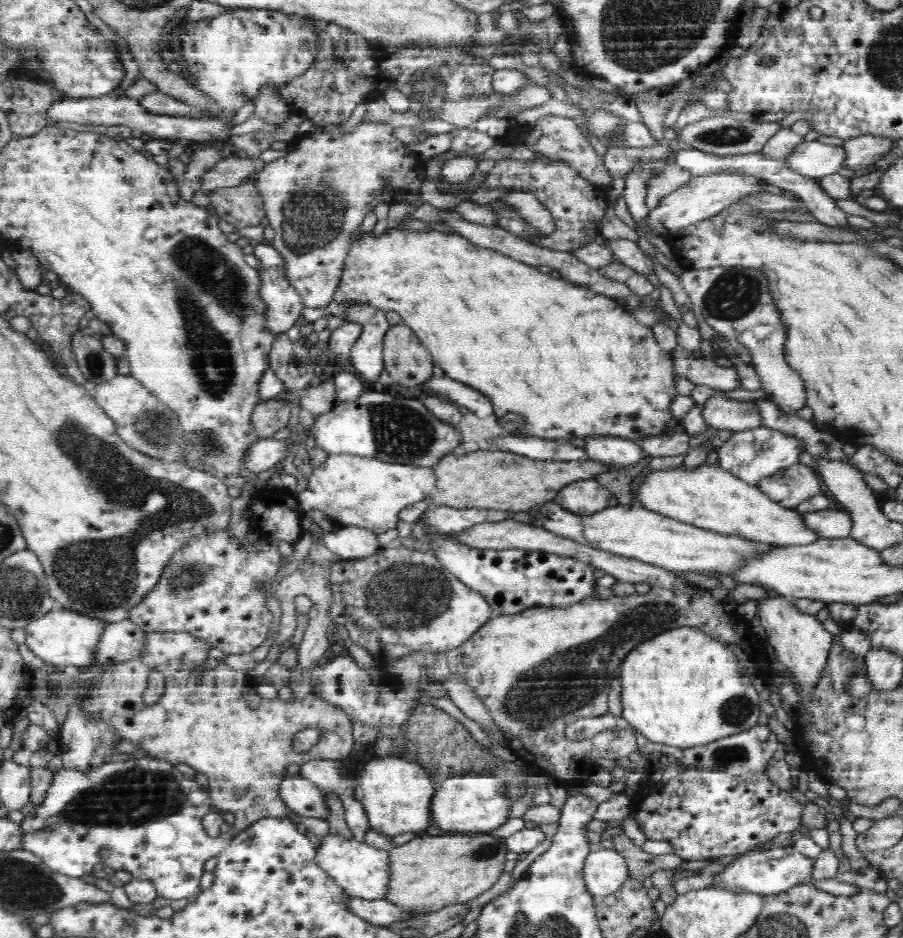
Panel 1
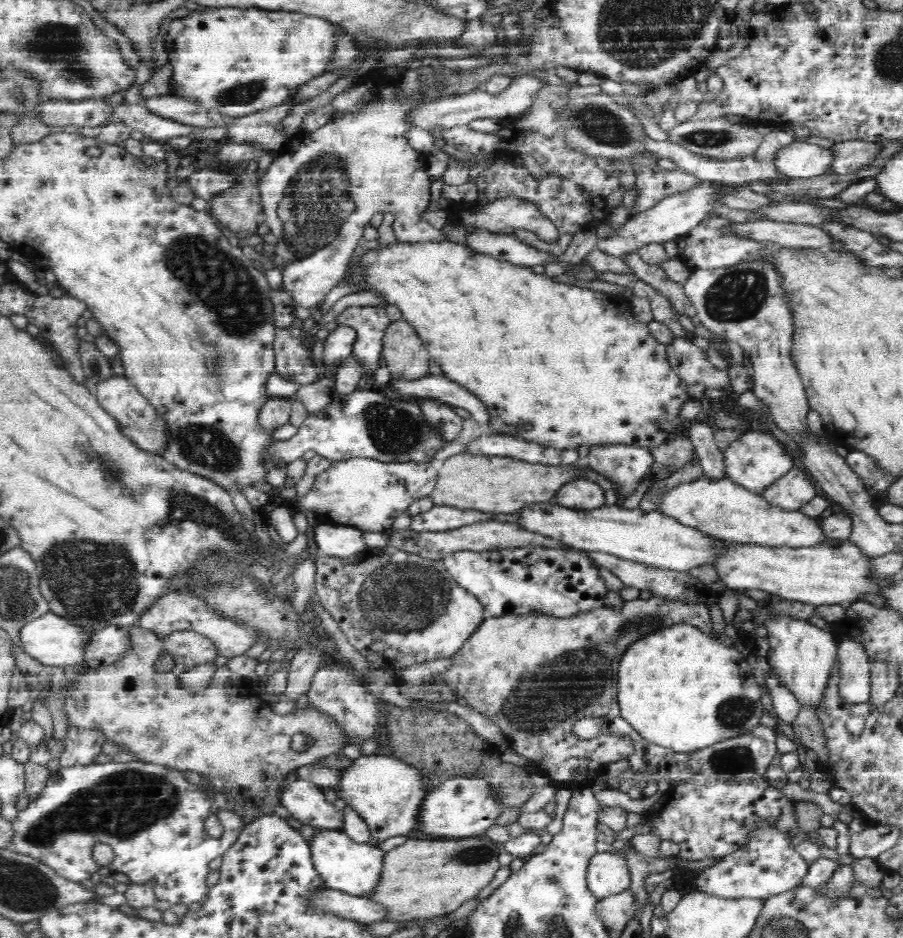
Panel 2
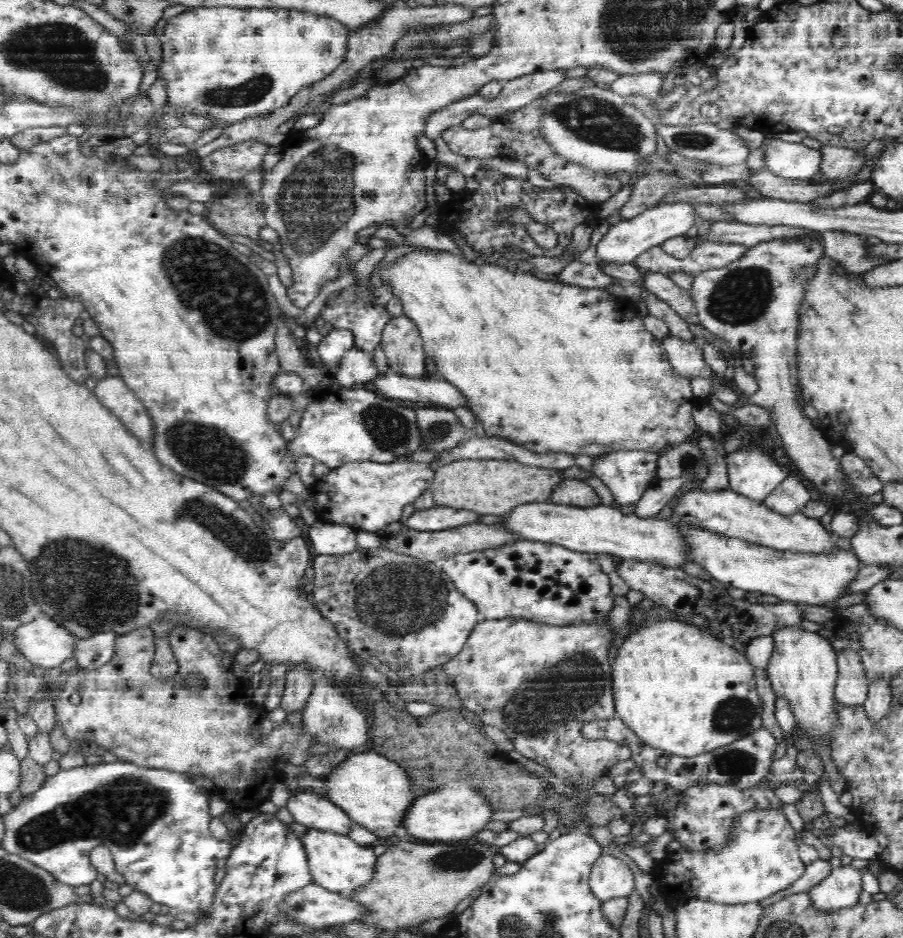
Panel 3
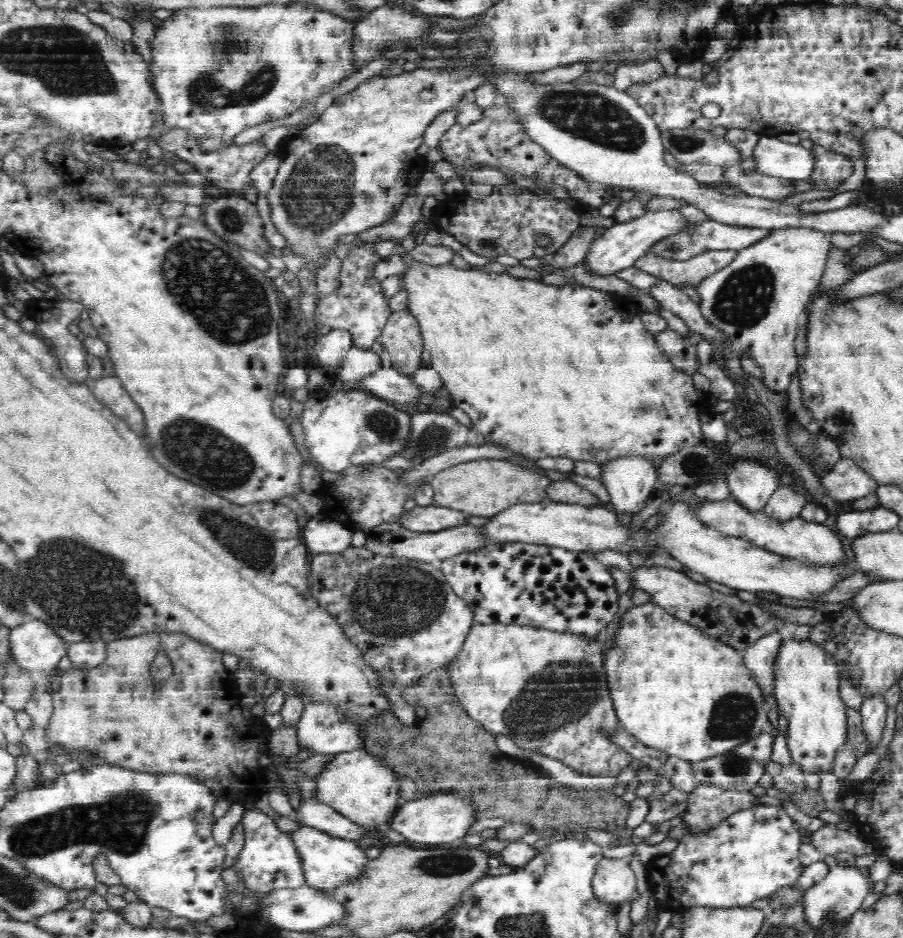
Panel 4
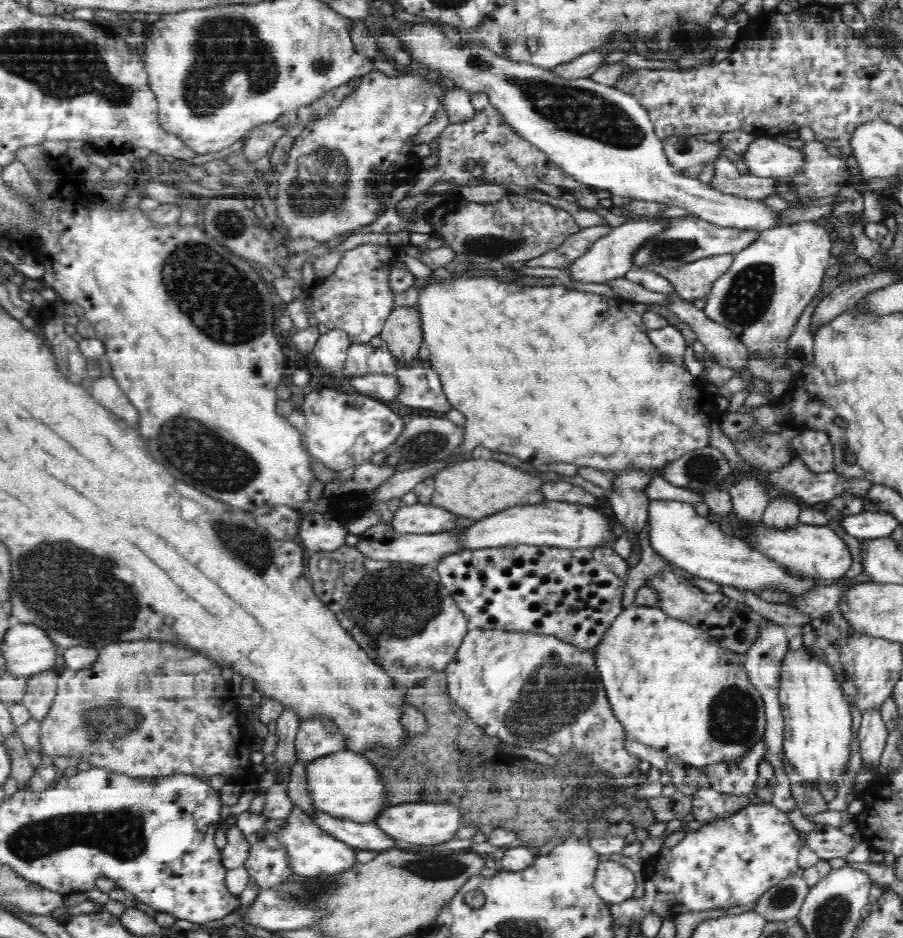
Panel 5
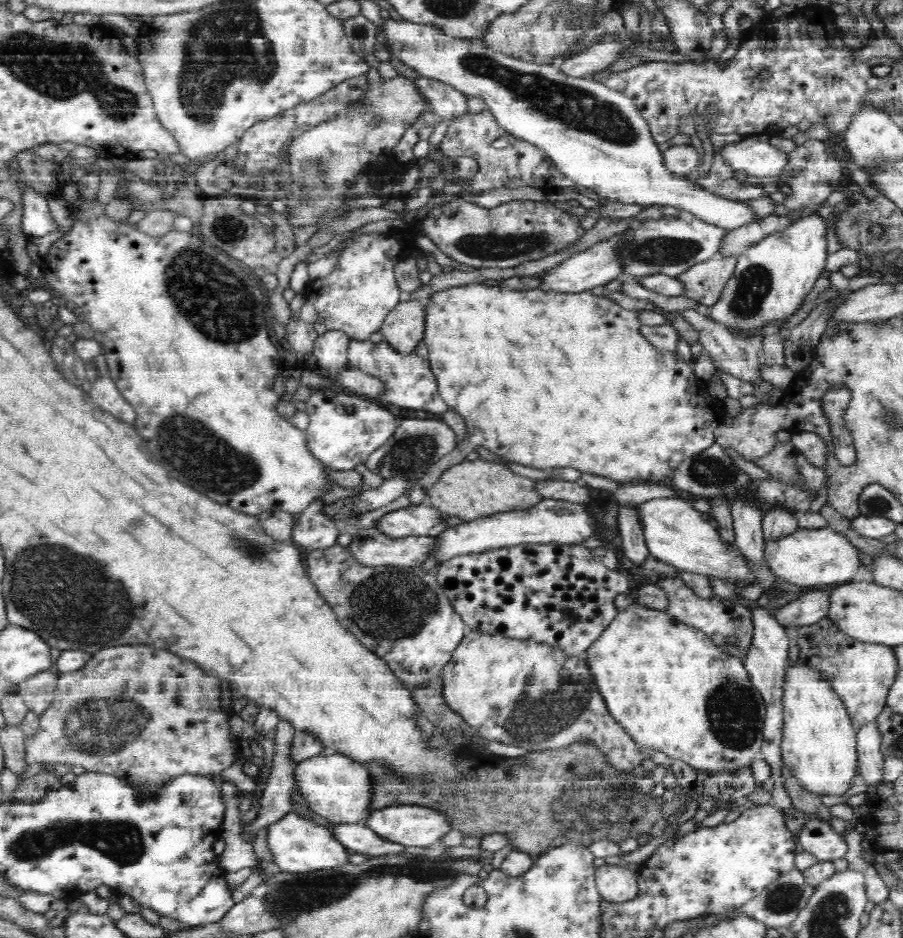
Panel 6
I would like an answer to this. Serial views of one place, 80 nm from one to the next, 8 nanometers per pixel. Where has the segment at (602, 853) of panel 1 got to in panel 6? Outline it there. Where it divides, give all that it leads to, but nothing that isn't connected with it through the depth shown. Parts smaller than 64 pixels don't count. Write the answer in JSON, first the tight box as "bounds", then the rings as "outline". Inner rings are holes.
{"bounds":[595,864,639,903],"outline":[[[603,864],[597,867],[595,883],[604,901],[621,903],[639,894],[637,875],[624,866]]]}

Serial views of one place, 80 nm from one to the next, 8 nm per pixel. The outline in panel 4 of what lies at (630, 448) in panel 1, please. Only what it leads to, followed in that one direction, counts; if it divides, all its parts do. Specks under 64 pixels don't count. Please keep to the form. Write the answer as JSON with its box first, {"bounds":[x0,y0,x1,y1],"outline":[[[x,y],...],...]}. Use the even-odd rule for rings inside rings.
{"bounds":[600,454,658,513],"outline":[[[640,454],[616,456],[600,464],[600,476],[611,501],[609,506],[617,513],[634,513],[650,492],[656,490],[658,460]]]}

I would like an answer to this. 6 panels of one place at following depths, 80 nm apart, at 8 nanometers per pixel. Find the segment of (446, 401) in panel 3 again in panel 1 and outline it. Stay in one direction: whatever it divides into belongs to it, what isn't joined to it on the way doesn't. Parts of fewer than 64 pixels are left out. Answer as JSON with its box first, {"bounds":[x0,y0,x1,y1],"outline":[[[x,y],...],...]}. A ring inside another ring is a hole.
{"bounds":[425,376,494,418],"outline":[[[444,376],[432,377],[425,385],[436,395],[456,403],[457,406],[466,407],[478,418],[484,418],[494,411],[488,394],[480,392],[464,382]]]}

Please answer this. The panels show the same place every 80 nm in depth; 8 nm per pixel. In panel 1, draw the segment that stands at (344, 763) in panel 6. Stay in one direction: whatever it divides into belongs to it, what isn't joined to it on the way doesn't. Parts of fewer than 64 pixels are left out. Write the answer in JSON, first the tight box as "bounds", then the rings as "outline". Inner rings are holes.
{"bounds":[351,756,439,835],"outline":[[[374,756],[362,772],[352,772],[351,775],[356,784],[355,799],[362,803],[367,812],[370,825],[374,826],[376,830],[382,830],[384,834],[398,835],[404,834],[404,832],[417,833],[434,824],[432,802],[435,801],[436,789],[438,789],[439,783],[435,781],[434,775],[419,762],[408,762],[402,756],[382,758]]]}

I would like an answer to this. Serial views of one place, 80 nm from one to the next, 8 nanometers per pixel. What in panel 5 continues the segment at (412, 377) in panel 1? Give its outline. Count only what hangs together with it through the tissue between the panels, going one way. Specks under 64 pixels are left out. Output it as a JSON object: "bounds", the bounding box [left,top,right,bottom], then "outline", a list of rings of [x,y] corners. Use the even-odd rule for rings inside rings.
{"bounds":[379,307,423,368],"outline":[[[395,307],[379,334],[396,365],[408,368],[418,361],[423,334],[420,315],[413,307]]]}

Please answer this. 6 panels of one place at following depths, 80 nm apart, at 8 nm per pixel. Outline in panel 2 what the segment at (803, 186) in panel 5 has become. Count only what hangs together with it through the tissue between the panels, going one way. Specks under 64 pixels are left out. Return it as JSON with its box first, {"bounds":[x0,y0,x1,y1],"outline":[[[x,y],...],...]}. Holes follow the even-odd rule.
{"bounds":[833,138,882,176],"outline":[[[859,138],[836,142],[833,146],[837,154],[833,166],[834,173],[850,176],[855,170],[872,162],[880,154],[882,147],[882,144],[878,142],[860,140]]]}

